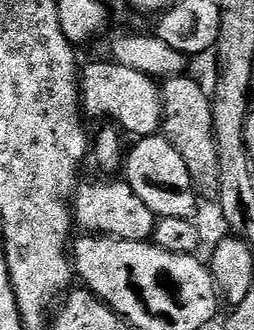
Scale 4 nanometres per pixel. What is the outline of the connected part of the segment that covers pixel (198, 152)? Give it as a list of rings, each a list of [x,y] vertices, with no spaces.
[[[188,74],[172,76],[162,84],[164,119],[162,135],[168,139],[170,146],[184,156],[186,166],[192,179],[196,181],[201,193],[219,193],[220,162],[216,146],[215,118],[213,114],[213,97],[204,93],[204,88]]]

